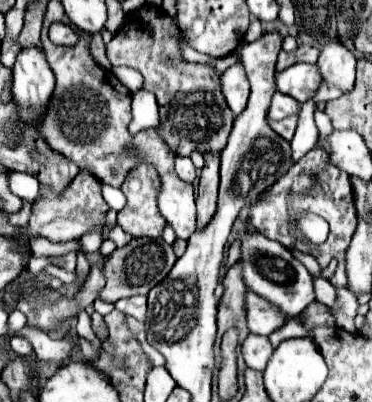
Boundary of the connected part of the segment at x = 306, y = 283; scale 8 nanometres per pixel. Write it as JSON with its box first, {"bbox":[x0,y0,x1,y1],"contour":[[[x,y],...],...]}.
{"bbox":[240,234,314,318],"contour":[[[240,234],[242,240],[242,264],[244,264],[244,280],[248,288],[260,296],[264,296],[270,302],[276,302],[282,312],[292,318],[302,308],[306,308],[314,300],[314,288],[312,288],[312,276],[304,268],[302,262],[298,262],[288,248],[280,246],[280,242],[268,240],[262,234]]]}

